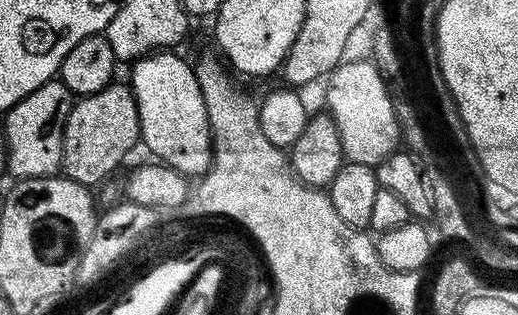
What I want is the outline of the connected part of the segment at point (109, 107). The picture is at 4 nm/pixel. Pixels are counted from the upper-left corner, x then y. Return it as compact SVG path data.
M112 81L104 89L100 89L100 93L92 93L91 95L83 95L75 102L73 109L70 111L70 116L66 122L64 129L64 141L62 142L62 166L61 170L64 172L66 178L82 183L85 187L93 188L94 183L98 183L101 179L106 179L122 162L126 159L126 154L133 149L134 146L139 146L140 136L142 134L142 126L140 125L140 113L138 112L138 102L134 99L133 90L125 82L118 83L119 81Z

